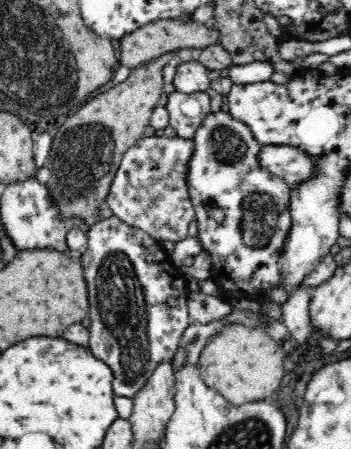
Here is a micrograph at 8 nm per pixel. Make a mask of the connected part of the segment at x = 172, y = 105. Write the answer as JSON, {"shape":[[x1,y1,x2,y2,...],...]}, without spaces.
{"shape":[[174,91,165,96,164,106,168,109,169,125,178,137,193,139,196,130,204,124,204,118,212,113,212,98,207,91,190,94]]}

